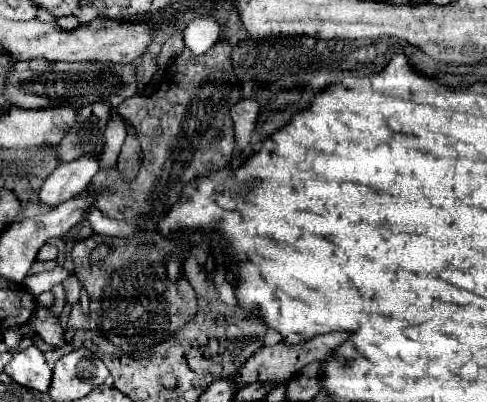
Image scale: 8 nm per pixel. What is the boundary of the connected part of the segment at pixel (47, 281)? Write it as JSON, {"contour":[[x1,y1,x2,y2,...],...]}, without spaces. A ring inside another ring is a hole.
{"contour":[[57,267,57,273,37,273,37,275,29,275,23,279,23,287,33,295,33,299,37,299,41,293,51,291,51,287,55,283,63,283,69,277,69,273,63,267]]}

